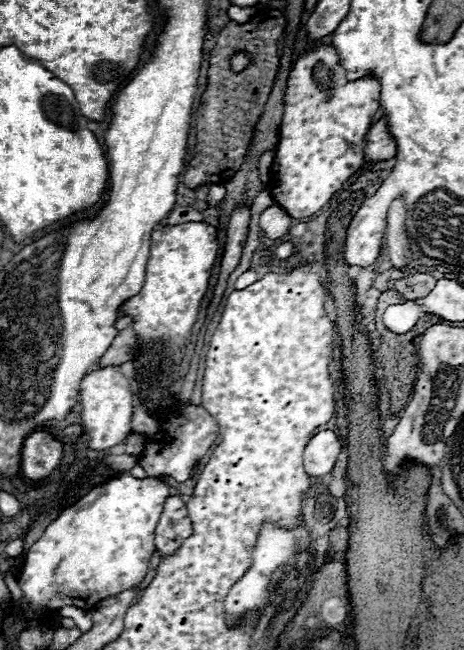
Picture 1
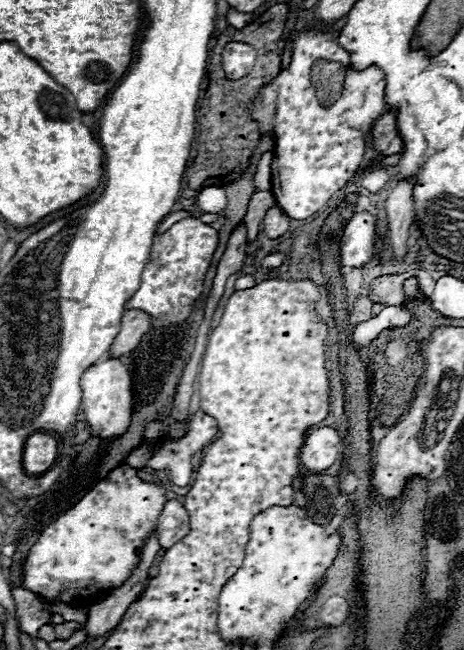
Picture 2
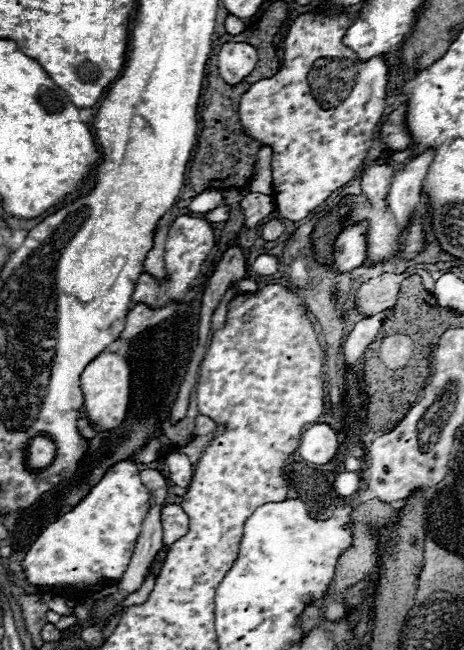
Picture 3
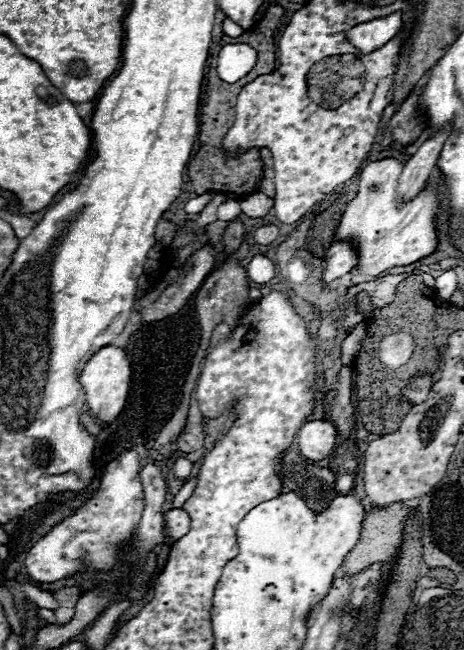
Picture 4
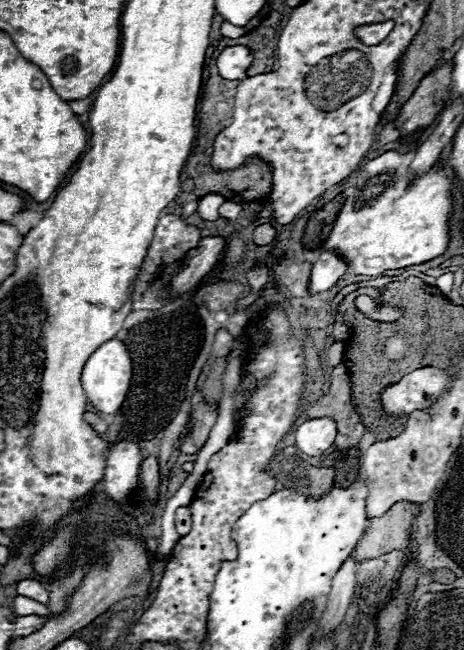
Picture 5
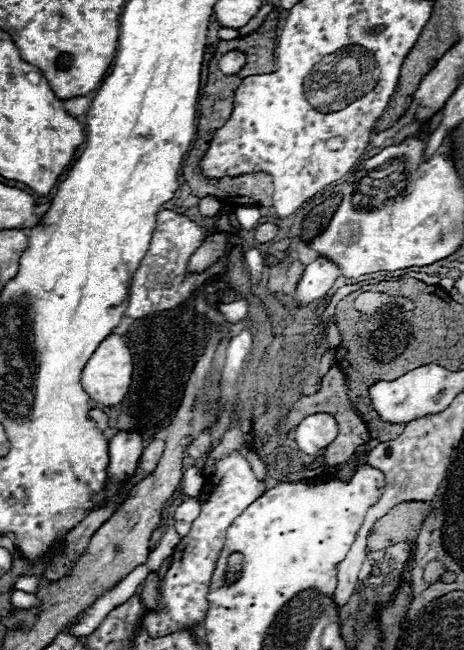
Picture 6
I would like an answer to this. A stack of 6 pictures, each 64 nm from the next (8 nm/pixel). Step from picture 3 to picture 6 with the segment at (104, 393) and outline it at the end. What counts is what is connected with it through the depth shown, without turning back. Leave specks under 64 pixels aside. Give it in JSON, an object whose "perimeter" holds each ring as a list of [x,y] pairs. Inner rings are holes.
{"perimeter":[[[110,334],[86,362],[82,370],[82,388],[100,408],[114,408],[124,400],[130,388],[130,374],[132,374],[130,350],[118,334]]]}

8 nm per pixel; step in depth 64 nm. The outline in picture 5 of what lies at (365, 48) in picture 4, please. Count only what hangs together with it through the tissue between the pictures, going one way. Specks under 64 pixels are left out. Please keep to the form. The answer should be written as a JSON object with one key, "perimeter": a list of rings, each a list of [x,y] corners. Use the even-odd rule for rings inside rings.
{"perimeter":[[[386,20],[386,22],[378,22],[378,24],[358,26],[358,30],[354,30],[354,34],[358,34],[358,40],[366,42],[366,46],[376,46],[378,42],[386,40],[386,34],[392,28],[394,28],[394,20]]]}

